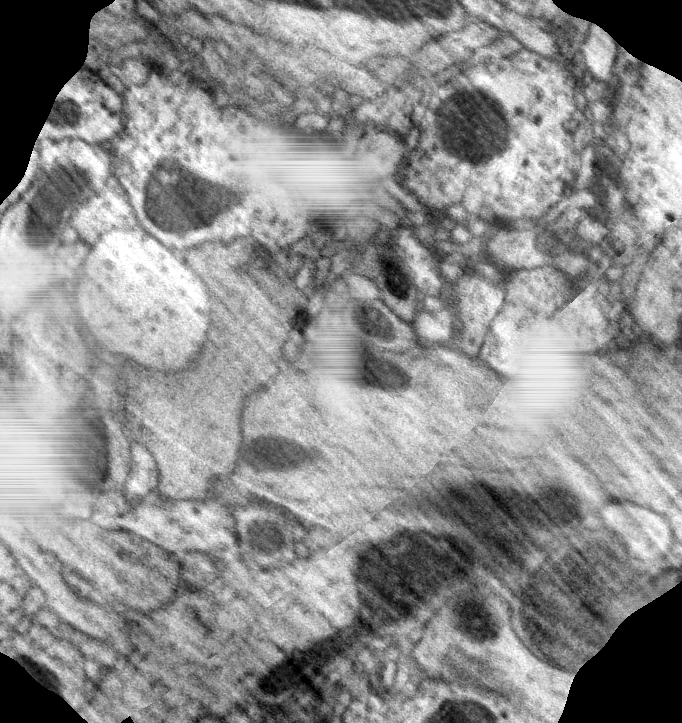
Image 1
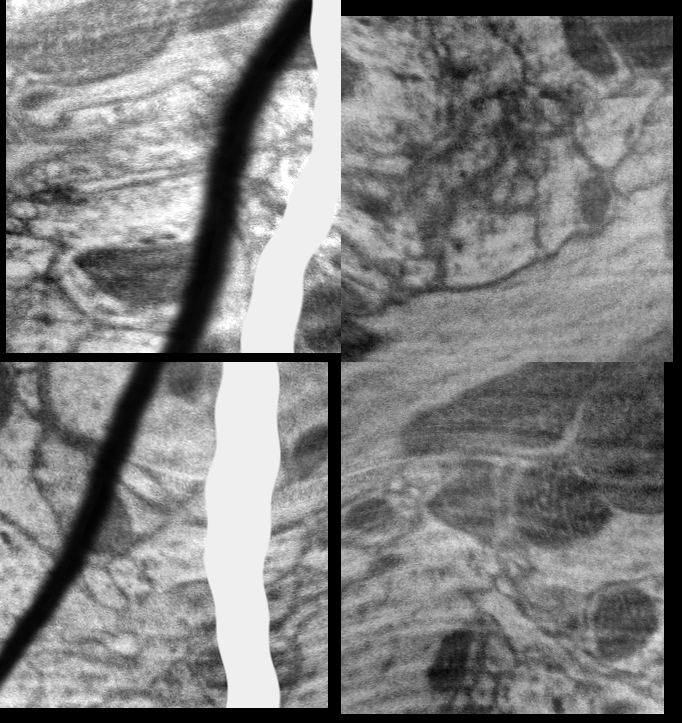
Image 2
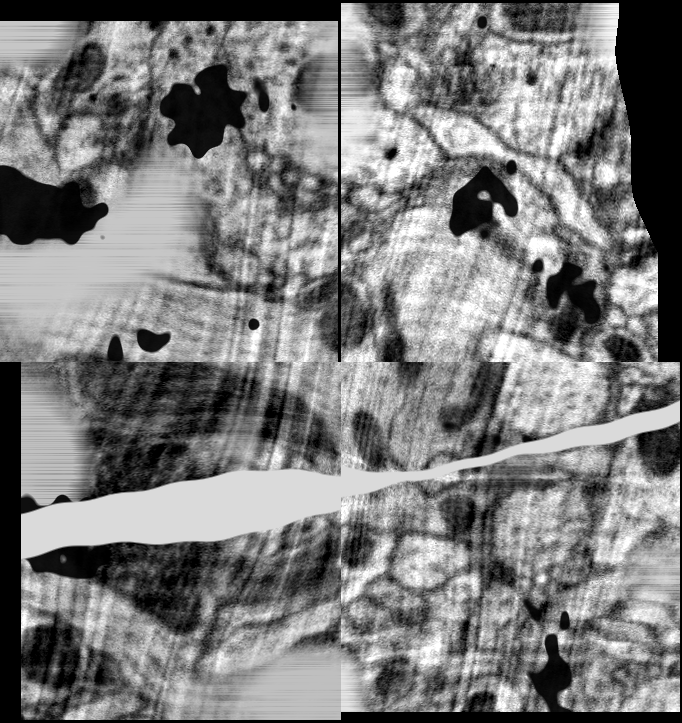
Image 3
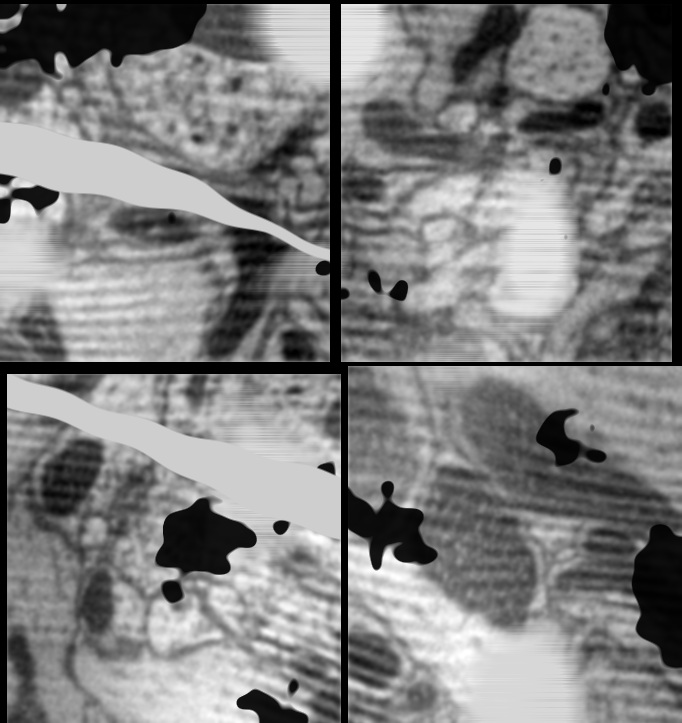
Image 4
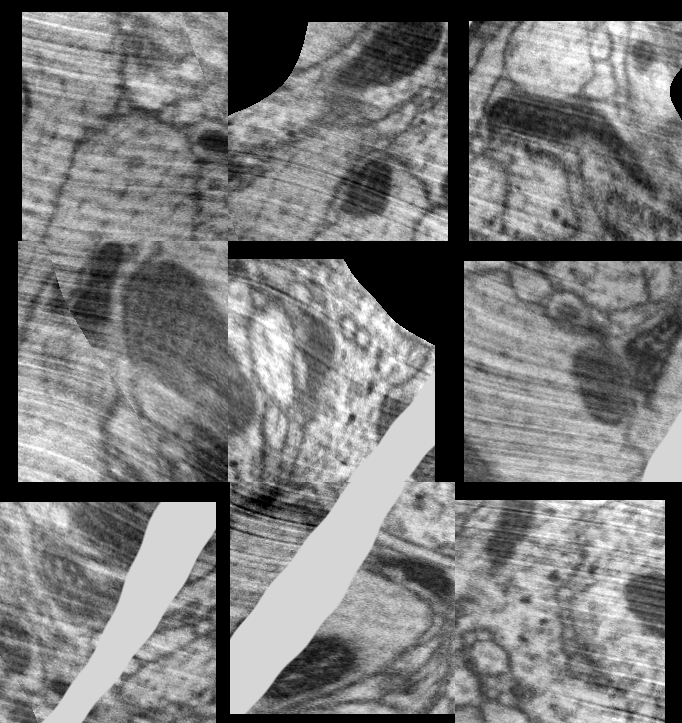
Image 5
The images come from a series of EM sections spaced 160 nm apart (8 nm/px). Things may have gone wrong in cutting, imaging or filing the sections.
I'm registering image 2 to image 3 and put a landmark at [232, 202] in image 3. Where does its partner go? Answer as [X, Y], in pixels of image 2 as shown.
[437, 201]

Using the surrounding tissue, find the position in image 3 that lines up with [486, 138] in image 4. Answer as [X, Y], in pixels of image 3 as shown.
[475, 481]

